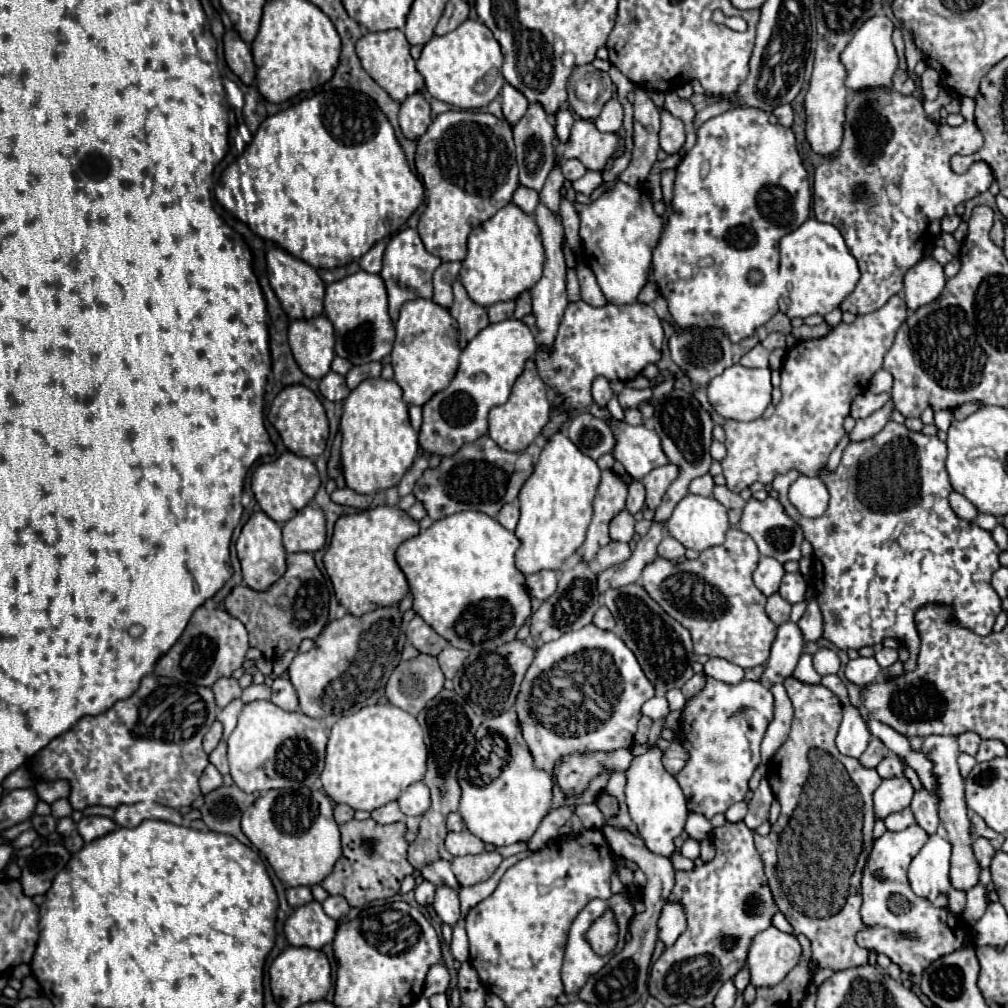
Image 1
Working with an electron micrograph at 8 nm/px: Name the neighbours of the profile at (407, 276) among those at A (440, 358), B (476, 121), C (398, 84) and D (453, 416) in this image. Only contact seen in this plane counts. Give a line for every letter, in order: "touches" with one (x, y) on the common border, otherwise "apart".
A: touches (409, 300)
B: touches (425, 248)
C: apart
D: apart

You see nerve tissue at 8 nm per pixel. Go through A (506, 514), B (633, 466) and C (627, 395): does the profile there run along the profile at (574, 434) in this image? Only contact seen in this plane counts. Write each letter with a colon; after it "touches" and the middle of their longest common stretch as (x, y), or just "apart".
A: apart
B: touches (613, 435)
C: apart

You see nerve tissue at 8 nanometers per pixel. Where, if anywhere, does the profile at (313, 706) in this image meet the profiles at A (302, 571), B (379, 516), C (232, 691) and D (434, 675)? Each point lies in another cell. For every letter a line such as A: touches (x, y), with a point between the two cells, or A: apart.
A: touches (320, 631)
B: touches (371, 610)
C: apart
D: touches (391, 674)

